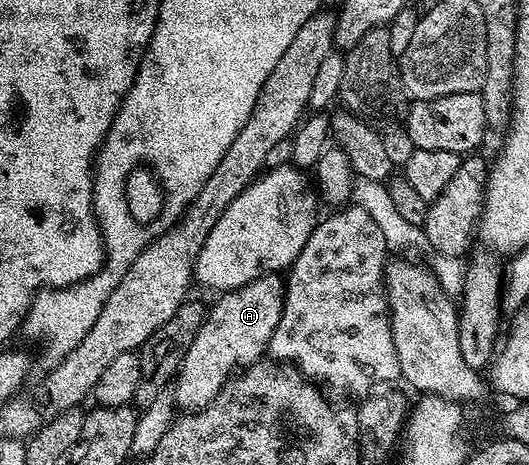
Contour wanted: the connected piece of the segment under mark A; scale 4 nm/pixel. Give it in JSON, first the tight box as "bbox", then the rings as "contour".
{"bbox":[172,273,285,412],"contour":[[[276,273],[262,274],[239,288],[224,291],[218,298],[221,299],[213,307],[208,307],[199,336],[187,348],[187,356],[172,387],[176,405],[180,409],[182,406],[185,412],[207,408],[238,371],[266,357],[279,316],[283,316],[285,284]]]}

